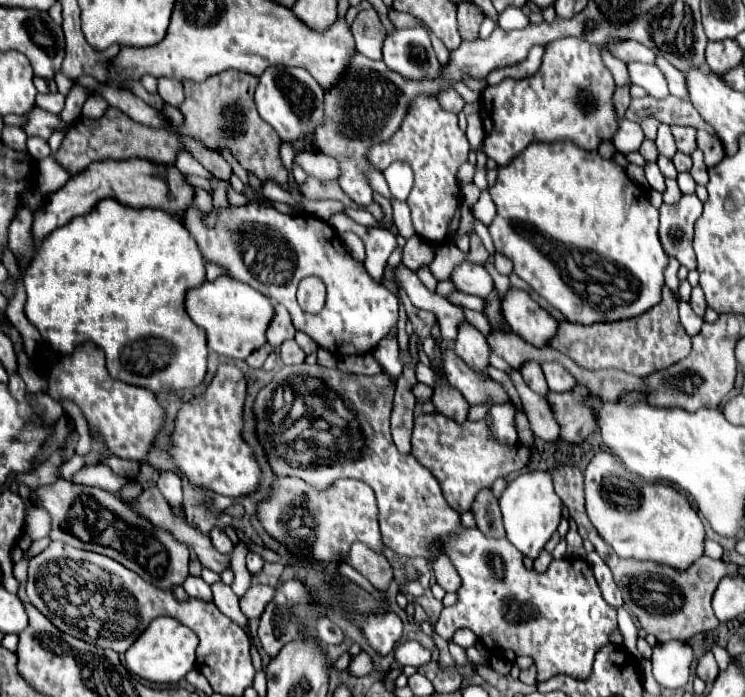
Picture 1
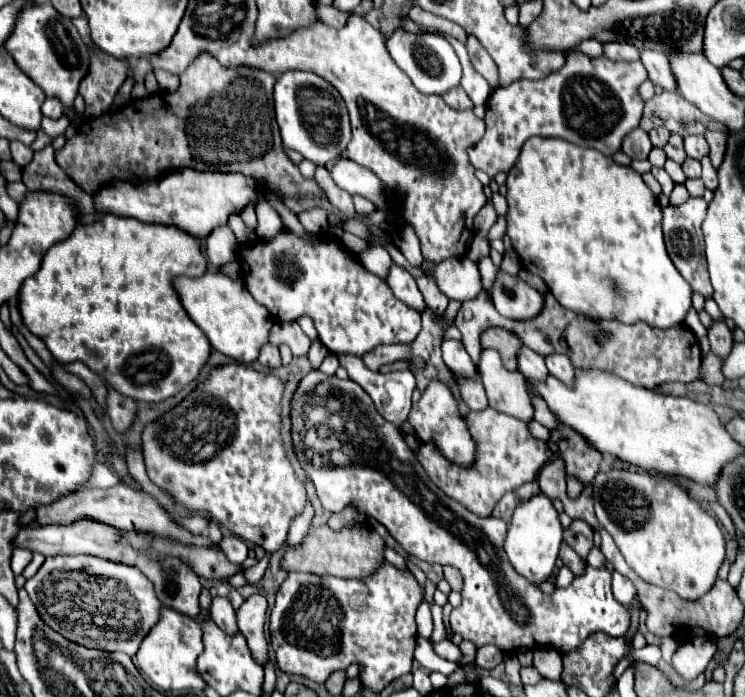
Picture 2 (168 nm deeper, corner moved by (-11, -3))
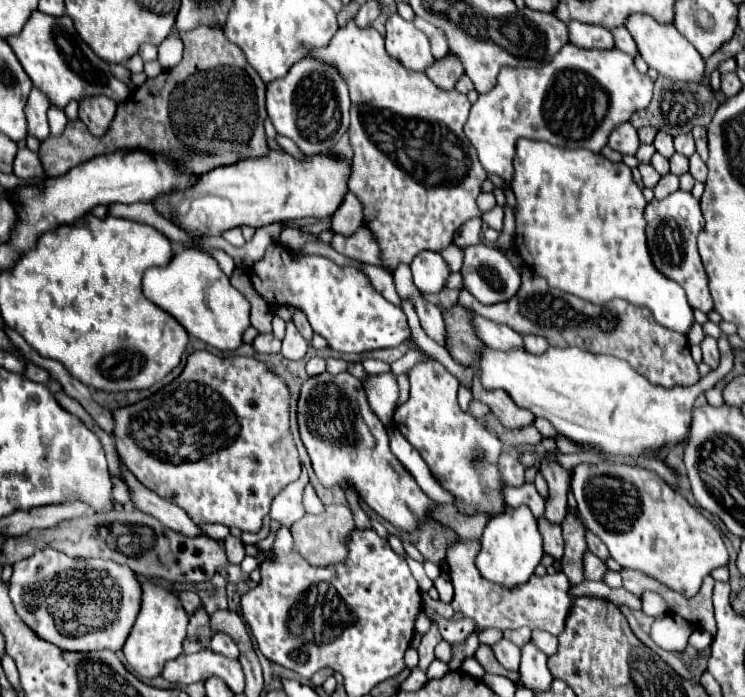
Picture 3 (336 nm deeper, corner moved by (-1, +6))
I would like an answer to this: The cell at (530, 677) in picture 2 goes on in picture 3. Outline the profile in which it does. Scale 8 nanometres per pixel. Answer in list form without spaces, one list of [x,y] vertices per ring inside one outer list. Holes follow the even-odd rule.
[[[501,640],[499,644],[493,646],[493,652],[497,656],[497,660],[501,662],[501,666],[505,666],[507,670],[517,670],[519,668],[519,662],[521,662],[521,650],[507,642],[507,640]]]

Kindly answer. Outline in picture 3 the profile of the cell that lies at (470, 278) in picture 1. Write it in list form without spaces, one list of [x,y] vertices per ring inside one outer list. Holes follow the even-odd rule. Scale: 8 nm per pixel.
[[[421,252],[411,262],[413,282],[423,294],[439,294],[451,276],[449,264],[439,252]]]

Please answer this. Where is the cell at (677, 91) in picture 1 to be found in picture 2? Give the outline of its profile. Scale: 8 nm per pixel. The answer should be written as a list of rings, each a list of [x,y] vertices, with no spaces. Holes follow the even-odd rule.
[[[639,49],[639,59],[643,67],[649,73],[649,79],[655,85],[661,85],[667,91],[677,91],[675,87],[675,77],[671,75],[671,67],[667,63],[667,57],[661,51],[651,51],[651,49]]]

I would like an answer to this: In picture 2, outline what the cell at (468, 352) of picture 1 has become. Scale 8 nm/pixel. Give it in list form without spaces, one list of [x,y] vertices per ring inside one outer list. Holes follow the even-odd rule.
[[[481,351],[479,377],[487,391],[489,407],[525,423],[533,419],[533,405],[523,375],[519,371],[503,371],[503,363],[495,351]]]

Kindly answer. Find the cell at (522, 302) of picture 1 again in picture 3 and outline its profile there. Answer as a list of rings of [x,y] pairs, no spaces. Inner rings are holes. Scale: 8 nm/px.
[[[475,244],[475,246],[467,246],[465,248],[465,260],[463,260],[461,272],[463,272],[463,278],[465,278],[463,286],[481,304],[507,302],[509,298],[513,298],[513,294],[517,294],[517,290],[521,286],[521,276],[511,266],[511,262],[507,260],[507,256],[503,252],[499,252],[497,248],[491,248],[491,246],[485,246],[485,244]]]

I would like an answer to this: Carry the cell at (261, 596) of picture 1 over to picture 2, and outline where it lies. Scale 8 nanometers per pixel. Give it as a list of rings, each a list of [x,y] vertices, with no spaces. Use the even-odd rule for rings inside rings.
[[[251,595],[237,609],[239,631],[247,639],[247,647],[259,665],[265,665],[269,661],[267,659],[269,649],[265,639],[265,617],[267,617],[267,601],[263,595]]]

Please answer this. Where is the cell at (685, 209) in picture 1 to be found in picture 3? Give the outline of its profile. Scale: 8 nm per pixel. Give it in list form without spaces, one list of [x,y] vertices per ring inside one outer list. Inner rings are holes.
[[[677,190],[663,200],[653,200],[645,208],[647,220],[647,244],[653,256],[655,266],[675,282],[679,282],[689,298],[693,308],[709,312],[713,308],[713,300],[707,288],[707,276],[697,252],[697,232],[703,228],[703,214],[699,208],[699,200],[693,198],[691,192]]]

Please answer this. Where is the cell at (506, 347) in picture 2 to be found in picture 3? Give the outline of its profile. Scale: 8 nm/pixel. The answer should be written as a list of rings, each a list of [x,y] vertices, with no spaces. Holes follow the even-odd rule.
[[[461,306],[449,308],[445,314],[447,328],[447,350],[455,362],[463,366],[475,366],[477,358],[485,352],[485,342],[481,342],[473,330],[473,316]]]

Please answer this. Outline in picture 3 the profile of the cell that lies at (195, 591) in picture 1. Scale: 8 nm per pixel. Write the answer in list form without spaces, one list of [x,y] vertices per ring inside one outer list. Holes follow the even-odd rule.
[[[215,632],[211,636],[211,644],[209,644],[215,652],[223,654],[223,656],[229,656],[229,658],[237,658],[239,656],[239,648],[235,646],[235,642],[229,638],[229,634],[225,632]]]

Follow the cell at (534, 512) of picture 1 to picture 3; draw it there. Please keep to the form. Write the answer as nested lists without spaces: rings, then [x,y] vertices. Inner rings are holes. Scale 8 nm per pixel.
[[[519,506],[489,520],[481,536],[481,552],[477,554],[477,568],[487,580],[511,588],[527,582],[535,574],[535,566],[541,562],[541,556],[543,556],[543,538],[537,526],[537,518],[527,506]]]

